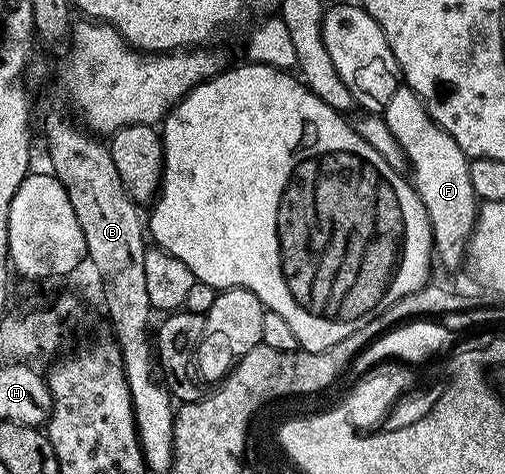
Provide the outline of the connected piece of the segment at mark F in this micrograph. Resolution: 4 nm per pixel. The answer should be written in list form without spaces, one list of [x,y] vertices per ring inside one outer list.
[[[399,87],[395,95],[387,103],[384,111],[387,127],[391,127],[391,135],[399,139],[399,147],[403,147],[406,159],[409,160],[408,172],[413,173],[413,185],[417,188],[415,197],[423,203],[433,228],[433,251],[438,262],[442,261],[447,268],[453,269],[462,264],[465,247],[473,225],[477,222],[479,202],[471,187],[469,174],[470,158],[431,119],[425,104],[417,98],[415,91],[407,87]]]

